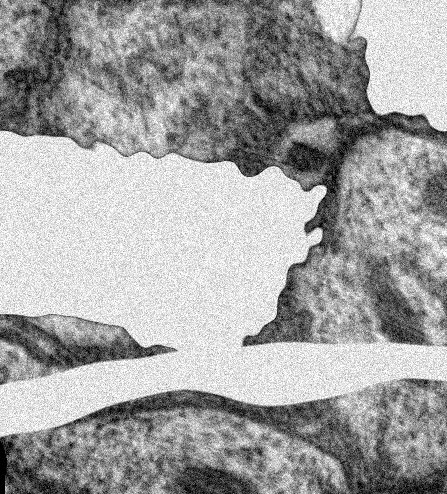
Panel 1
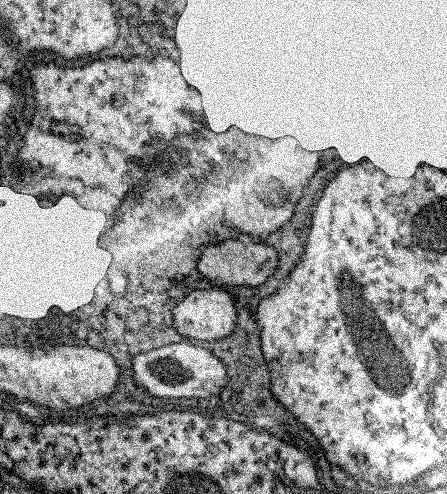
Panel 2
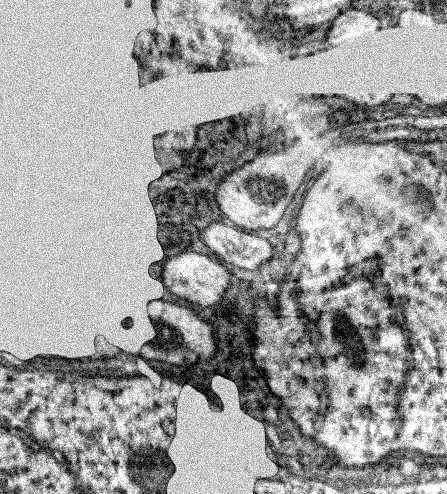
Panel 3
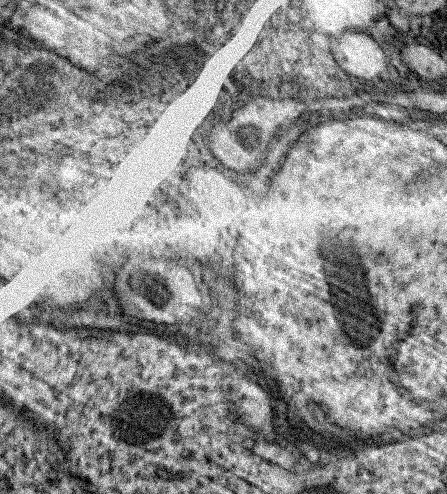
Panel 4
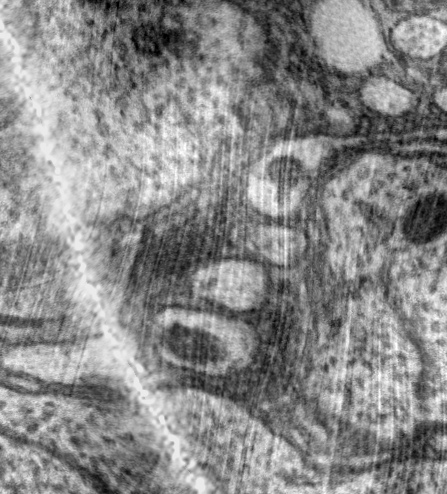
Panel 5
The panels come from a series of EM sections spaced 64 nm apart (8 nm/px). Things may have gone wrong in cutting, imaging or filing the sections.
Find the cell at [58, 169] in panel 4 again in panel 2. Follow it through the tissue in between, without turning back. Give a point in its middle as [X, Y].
[119, 283]

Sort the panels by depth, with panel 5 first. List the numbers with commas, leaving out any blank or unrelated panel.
5, 3, 1, 2, 4

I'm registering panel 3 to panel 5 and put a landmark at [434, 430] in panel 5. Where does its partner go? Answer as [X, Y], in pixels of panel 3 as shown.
[402, 453]

